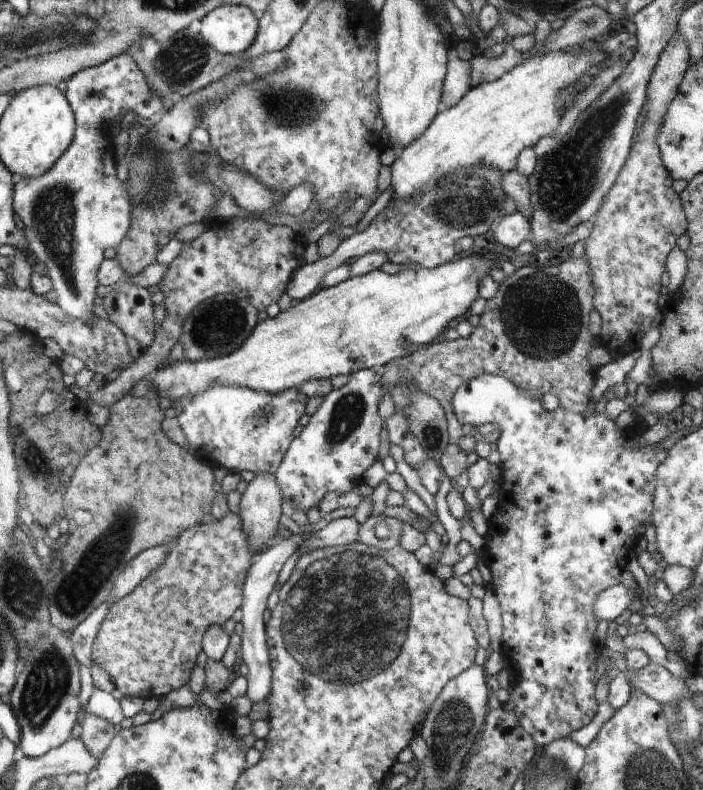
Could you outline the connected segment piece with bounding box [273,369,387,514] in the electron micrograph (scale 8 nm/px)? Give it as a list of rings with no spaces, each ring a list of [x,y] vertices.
[[[375,369],[359,370],[345,386],[327,394],[318,411],[311,416],[308,425],[298,431],[294,446],[289,445],[280,468],[273,474],[281,487],[281,493],[305,514],[314,506],[318,508],[320,500],[328,492],[336,492],[338,496],[354,494],[354,490],[358,490],[358,486],[362,486],[366,478],[370,478],[374,462],[380,461],[378,454],[382,454],[382,434],[386,434],[387,420],[386,414],[382,414],[382,402],[386,402],[386,392],[382,388],[381,375]]]

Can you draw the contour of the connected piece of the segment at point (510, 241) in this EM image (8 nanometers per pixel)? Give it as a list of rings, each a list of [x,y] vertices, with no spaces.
[[[520,211],[499,217],[492,225],[492,231],[494,242],[510,248],[517,248],[523,240],[532,238],[530,220]]]

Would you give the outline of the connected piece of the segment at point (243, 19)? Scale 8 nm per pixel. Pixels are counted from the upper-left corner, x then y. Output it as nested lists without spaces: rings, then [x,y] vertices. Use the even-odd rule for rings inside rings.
[[[222,5],[203,18],[199,35],[214,50],[237,55],[253,45],[259,28],[259,19],[250,7]]]

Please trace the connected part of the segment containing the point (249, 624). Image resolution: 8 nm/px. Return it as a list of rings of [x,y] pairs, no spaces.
[[[285,534],[285,537],[278,541],[277,545],[268,548],[264,553],[260,553],[253,560],[252,568],[246,573],[243,604],[242,604],[242,660],[246,663],[248,672],[246,679],[248,682],[247,694],[248,698],[254,703],[267,698],[271,691],[273,679],[272,665],[269,655],[269,648],[266,642],[264,610],[268,607],[270,593],[276,588],[278,573],[282,570],[282,566],[286,564],[286,560],[297,551],[300,546],[301,537],[294,534]]]

